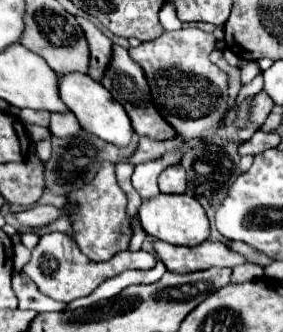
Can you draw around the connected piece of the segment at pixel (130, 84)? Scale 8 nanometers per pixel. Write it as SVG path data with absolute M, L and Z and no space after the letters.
M113 45L113 51L111 51L111 61L101 77L101 83L105 89L109 89L109 93L123 105L123 109L127 111L129 119L131 119L131 127L137 135L145 137L149 135L151 139L173 139L177 137L175 131L169 127L169 123L165 123L155 105L151 103L151 93L149 93L149 85L147 85L147 79L145 79L145 73L141 71L141 67L131 59L129 51L119 47L119 45Z

